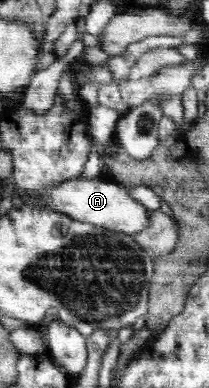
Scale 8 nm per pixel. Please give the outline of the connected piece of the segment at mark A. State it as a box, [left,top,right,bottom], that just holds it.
[51,178,150,236]

